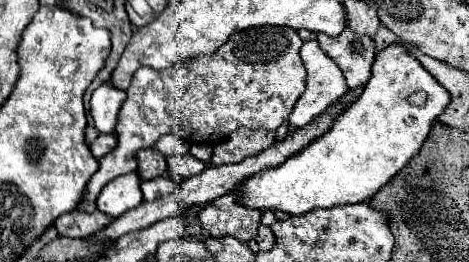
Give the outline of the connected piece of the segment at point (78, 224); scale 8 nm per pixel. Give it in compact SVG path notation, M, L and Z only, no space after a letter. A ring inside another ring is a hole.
M92 210L92 212L68 212L62 214L54 226L58 228L60 236L74 236L74 238L88 238L100 230L104 230L114 218L102 214L100 210Z

